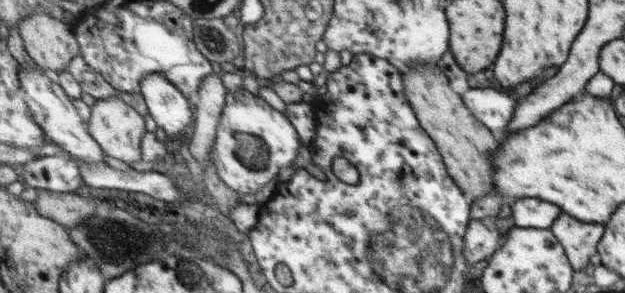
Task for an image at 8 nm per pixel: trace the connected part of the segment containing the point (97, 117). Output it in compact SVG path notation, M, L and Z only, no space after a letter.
M119 96L98 99L91 106L88 124L88 131L96 141L100 142L105 154L126 163L143 160L143 140L144 136L148 134L145 119L133 106L125 104Z

